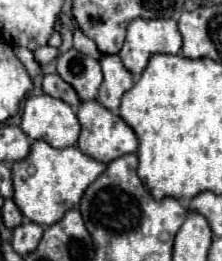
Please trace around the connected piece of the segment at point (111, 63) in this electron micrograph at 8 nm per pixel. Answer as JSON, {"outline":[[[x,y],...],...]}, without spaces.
{"outline":[[[116,54],[114,56],[102,56],[100,64],[102,64],[104,82],[98,90],[96,100],[104,108],[108,108],[110,112],[116,112],[120,106],[120,98],[124,96],[126,90],[132,88],[134,80],[132,80],[132,74],[124,68],[122,60]]]}

